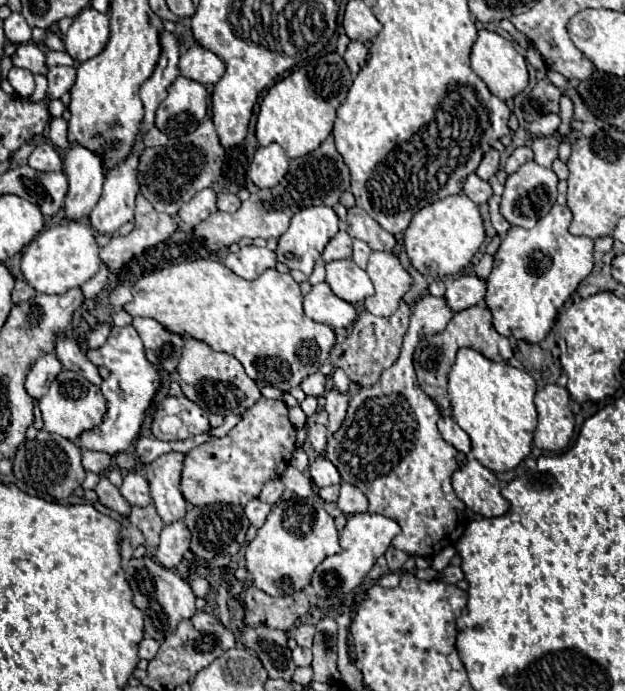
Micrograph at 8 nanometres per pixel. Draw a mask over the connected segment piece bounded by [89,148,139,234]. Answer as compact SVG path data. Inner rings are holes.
M135 148L131 156L107 176L103 184L103 194L97 206L93 208L89 222L101 234L113 234L125 222L133 220L137 186L137 158L139 150Z

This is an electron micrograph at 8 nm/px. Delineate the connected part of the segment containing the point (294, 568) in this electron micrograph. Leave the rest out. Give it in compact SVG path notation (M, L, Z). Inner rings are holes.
M291 496L289 500L283 500L283 502L273 506L265 524L257 530L257 536L245 548L245 562L247 562L247 572L251 574L253 586L267 592L269 596L287 596L287 594L293 594L293 592L309 586L315 568L327 556L339 554L339 552L341 552L339 534L337 534L337 528L333 524L333 518L323 508L323 500L315 498L315 496L309 496L309 498Z

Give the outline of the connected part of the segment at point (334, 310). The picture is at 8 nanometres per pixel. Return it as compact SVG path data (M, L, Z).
M327 282L315 284L311 288L311 292L303 298L303 310L311 320L331 328L347 328L357 318L355 308L349 302L337 298L329 290Z

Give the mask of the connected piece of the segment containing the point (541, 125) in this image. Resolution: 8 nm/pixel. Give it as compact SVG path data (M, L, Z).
M545 114L529 124L529 132L533 136L551 136L557 132L559 124L561 124L561 118L557 114Z

